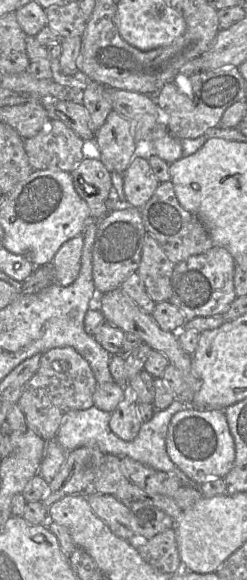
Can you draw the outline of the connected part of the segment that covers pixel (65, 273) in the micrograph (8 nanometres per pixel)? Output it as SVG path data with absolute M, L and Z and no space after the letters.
M78 235L59 248L52 261L55 283L68 286L76 280L81 269L83 247L83 235Z

